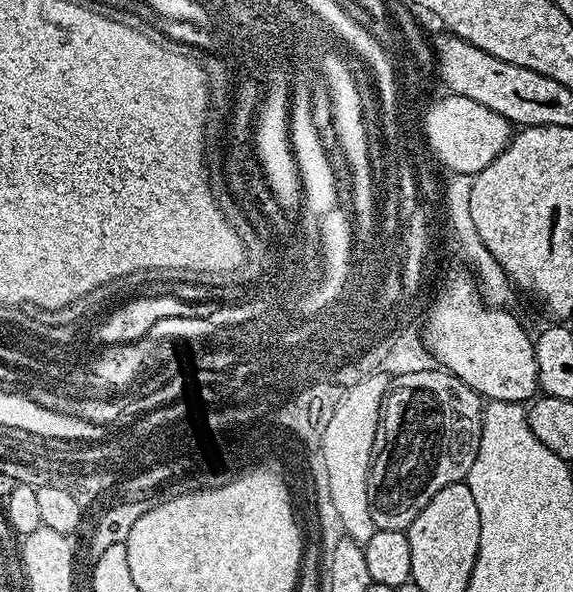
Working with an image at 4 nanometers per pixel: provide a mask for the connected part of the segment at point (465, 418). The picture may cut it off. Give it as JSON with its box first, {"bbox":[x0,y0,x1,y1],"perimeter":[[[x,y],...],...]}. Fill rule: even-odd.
{"bbox":[367,371,483,532],"perimeter":[[[435,371],[407,375],[393,383],[383,399],[389,403],[389,412],[381,412],[385,419],[385,452],[381,452],[377,468],[373,468],[373,488],[367,490],[367,496],[373,496],[371,522],[376,530],[405,532],[411,522],[419,518],[419,510],[423,510],[443,486],[462,483],[468,477],[479,450],[483,400],[474,388],[448,371],[442,375]]]}

